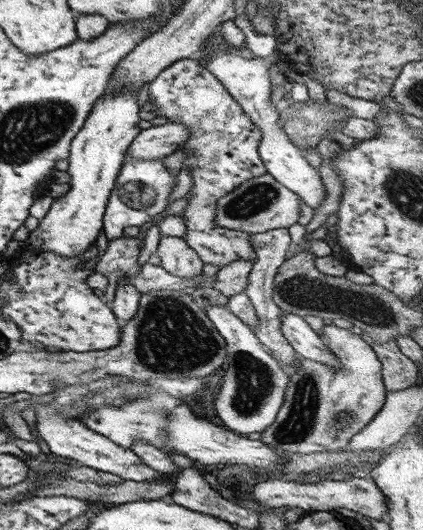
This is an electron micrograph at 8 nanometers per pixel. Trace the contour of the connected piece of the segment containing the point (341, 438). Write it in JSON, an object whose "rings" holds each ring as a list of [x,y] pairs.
{"rings":[[[335,324],[324,325],[322,330],[324,337],[329,339],[325,346],[341,360],[343,367],[339,371],[333,371],[333,367],[329,365],[301,357],[301,365],[289,371],[285,401],[275,421],[265,429],[260,439],[262,443],[275,447],[279,452],[309,455],[317,451],[343,450],[385,404],[387,391],[382,381],[382,365],[371,345],[361,335],[352,333],[349,329],[339,328]]]}

